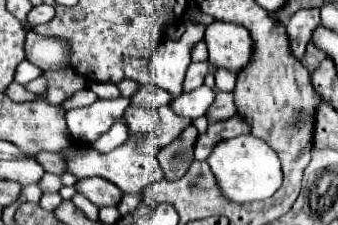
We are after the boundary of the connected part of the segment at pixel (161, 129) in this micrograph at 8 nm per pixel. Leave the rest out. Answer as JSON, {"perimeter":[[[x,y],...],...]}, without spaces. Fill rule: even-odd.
{"perimeter":[[[171,107],[159,109],[159,125],[157,125],[157,149],[169,145],[173,139],[177,139],[185,127],[193,125],[193,119],[181,119],[177,113],[173,113]]]}

